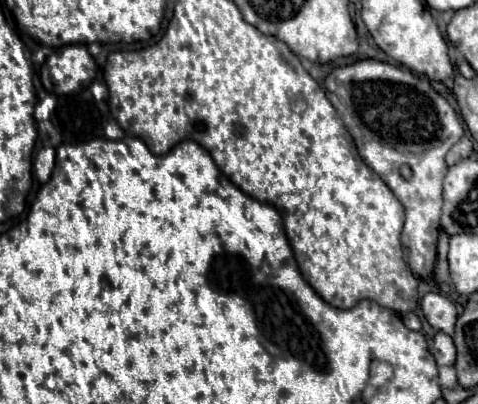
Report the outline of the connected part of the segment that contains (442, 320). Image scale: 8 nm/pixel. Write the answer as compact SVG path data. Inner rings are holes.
M431 291L421 299L421 309L431 327L435 327L437 331L445 331L447 335L453 335L457 309L447 297Z

